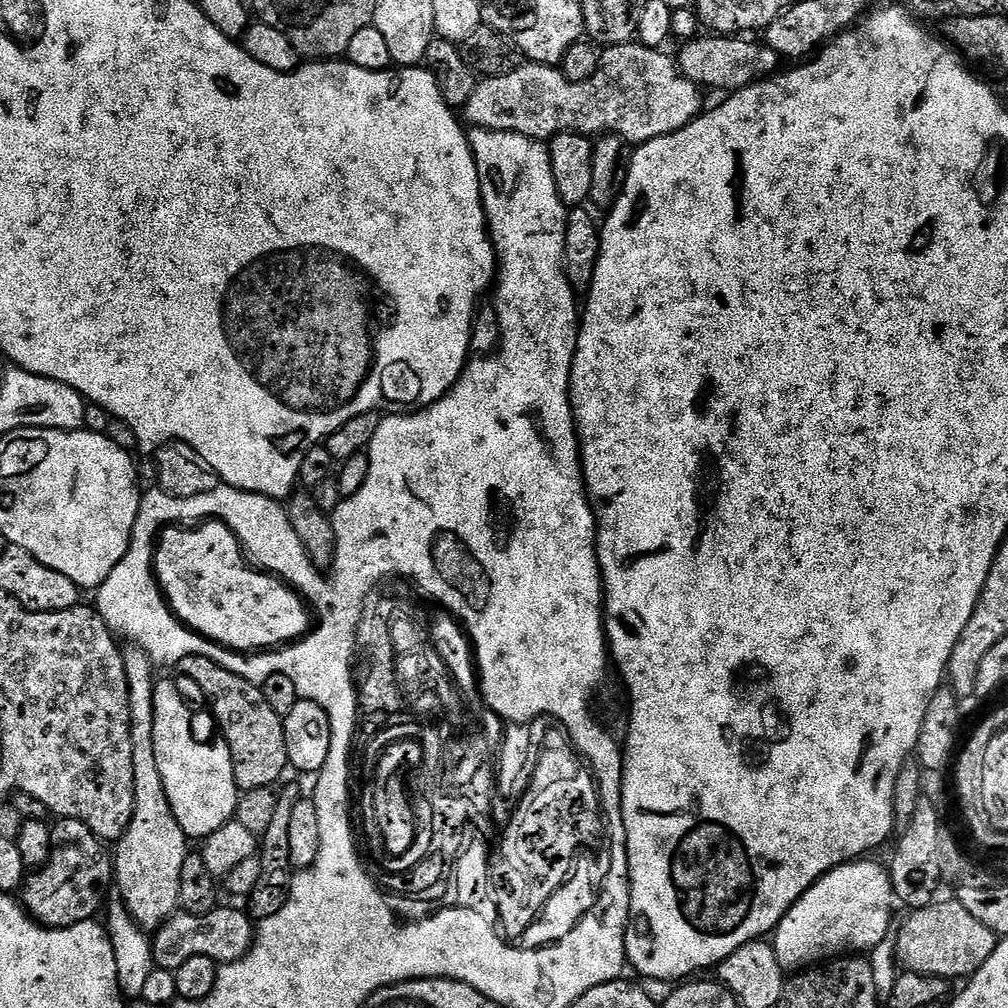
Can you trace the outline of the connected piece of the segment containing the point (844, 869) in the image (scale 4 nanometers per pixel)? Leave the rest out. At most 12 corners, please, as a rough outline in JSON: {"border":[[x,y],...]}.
{"border":[[826,873],[774,933],[783,968],[868,954],[890,936],[892,877]]}

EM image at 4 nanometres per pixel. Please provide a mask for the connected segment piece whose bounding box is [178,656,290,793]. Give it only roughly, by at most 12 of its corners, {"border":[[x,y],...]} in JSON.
{"border":[[205,656],[178,671],[208,699],[241,793],[289,771],[263,687]]}

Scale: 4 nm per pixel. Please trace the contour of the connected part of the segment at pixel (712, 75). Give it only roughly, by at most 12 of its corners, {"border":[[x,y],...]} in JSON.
{"border":[[701,34],[680,72],[704,90],[741,92],[782,64],[763,42]]}

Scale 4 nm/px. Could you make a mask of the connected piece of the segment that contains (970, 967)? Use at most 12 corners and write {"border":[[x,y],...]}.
{"border":[[954,898],[909,911],[905,972],[949,982],[994,954],[996,932]]}

